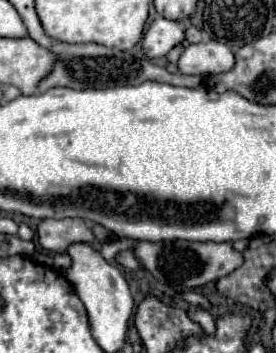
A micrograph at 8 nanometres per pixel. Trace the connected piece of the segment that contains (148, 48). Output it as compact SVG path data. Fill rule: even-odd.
M156 17L142 39L142 49L148 57L164 57L168 51L186 39L184 21Z

